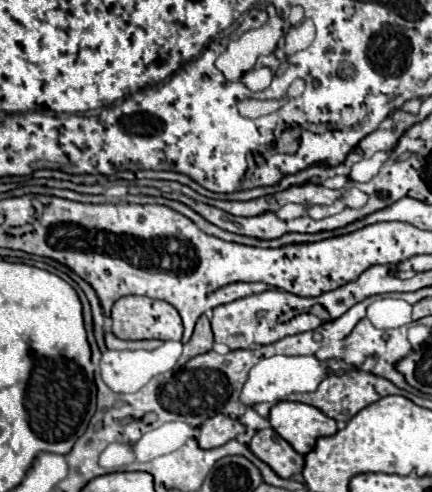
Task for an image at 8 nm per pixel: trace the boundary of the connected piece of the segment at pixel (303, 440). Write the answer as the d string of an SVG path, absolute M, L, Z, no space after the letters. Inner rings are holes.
M278 402L270 410L272 428L302 456L314 450L316 440L334 436L336 422L322 414L318 408L300 402Z

